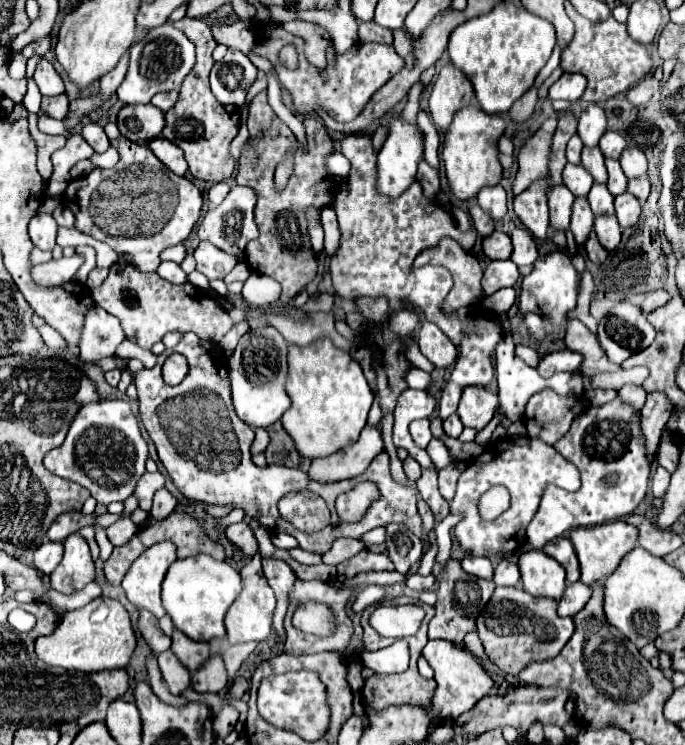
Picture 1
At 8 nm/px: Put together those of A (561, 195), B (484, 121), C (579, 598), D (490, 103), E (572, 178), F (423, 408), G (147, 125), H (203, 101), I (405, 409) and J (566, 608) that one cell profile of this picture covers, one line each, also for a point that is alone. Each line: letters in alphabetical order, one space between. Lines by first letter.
A
B
C J
D
E
F I
G
H

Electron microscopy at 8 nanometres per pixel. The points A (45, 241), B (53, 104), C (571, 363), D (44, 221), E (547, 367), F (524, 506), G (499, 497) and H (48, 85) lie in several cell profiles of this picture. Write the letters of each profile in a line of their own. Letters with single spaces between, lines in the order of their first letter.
A D
B
C E
F
G
H

